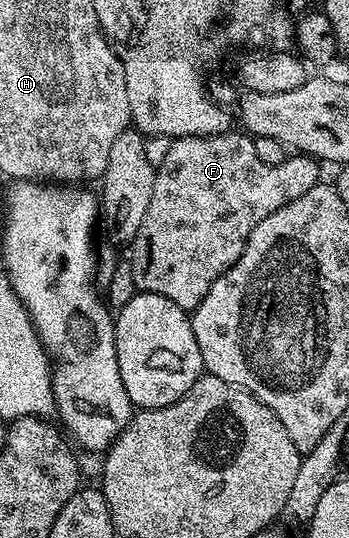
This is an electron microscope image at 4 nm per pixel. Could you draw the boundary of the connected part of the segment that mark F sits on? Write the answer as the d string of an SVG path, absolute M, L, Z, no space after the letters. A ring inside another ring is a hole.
M239 133L186 136L185 138L177 138L170 144L170 152L166 152L166 160L162 160L162 164L156 167L154 192L150 195L150 208L146 208L146 217L142 220L142 228L138 228L135 240L130 243L132 282L136 285L137 291L166 296L166 300L174 300L174 304L178 304L178 308L182 308L186 312L195 310L198 304L202 304L202 296L206 296L206 292L210 292L210 284L214 284L214 280L218 280L218 276L222 276L222 272L226 272L238 260L238 256L242 256L250 232L254 232L254 228L258 224L262 224L262 220L266 220L266 216L278 212L278 208L290 204L290 200L294 200L298 196L306 196L306 192L310 192L310 188L321 185L320 169L322 166L317 159L296 152L286 157L280 164L266 164L262 160L258 160L257 153L254 152L253 139L247 133Z

